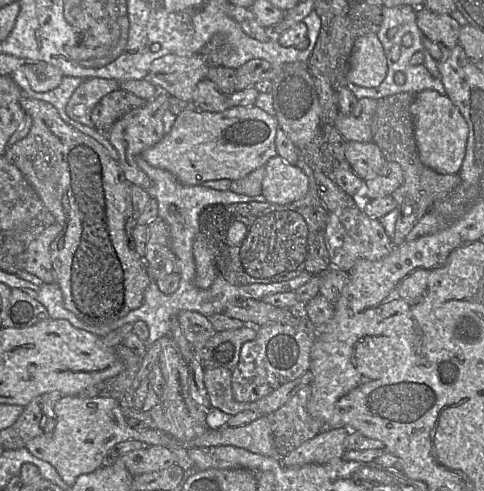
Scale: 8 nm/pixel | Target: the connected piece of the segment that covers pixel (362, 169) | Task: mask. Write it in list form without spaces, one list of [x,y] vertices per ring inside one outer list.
[[[348,141],[345,158],[351,169],[364,181],[378,176],[387,162],[373,141]]]

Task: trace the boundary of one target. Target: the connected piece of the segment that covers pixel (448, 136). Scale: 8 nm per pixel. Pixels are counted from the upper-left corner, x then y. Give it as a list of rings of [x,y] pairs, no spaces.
[[[423,90],[415,95],[410,113],[421,162],[440,174],[459,173],[465,157],[468,125],[451,99],[435,90]]]

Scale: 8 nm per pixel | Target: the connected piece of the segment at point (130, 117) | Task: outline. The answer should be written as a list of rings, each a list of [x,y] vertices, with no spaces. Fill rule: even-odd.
[[[158,91],[157,95],[145,103],[144,106],[131,110],[120,117],[108,130],[103,133],[118,152],[118,163],[125,178],[132,184],[148,189],[152,182],[139,168],[136,156],[157,144],[165,135],[163,131],[163,115],[168,110],[170,95],[165,91]]]

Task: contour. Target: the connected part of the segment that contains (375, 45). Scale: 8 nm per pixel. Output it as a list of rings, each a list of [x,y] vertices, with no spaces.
[[[376,33],[358,37],[353,45],[348,83],[367,88],[378,87],[387,74],[387,59]]]

